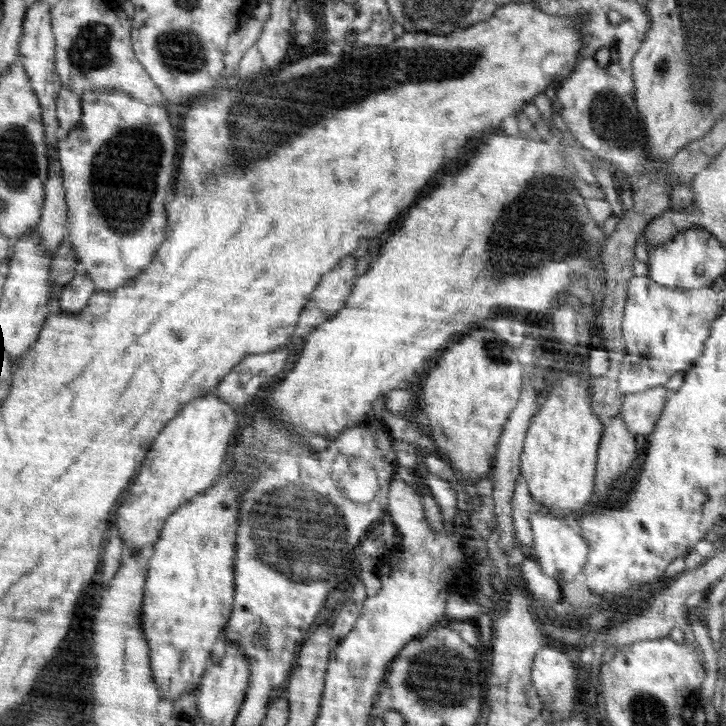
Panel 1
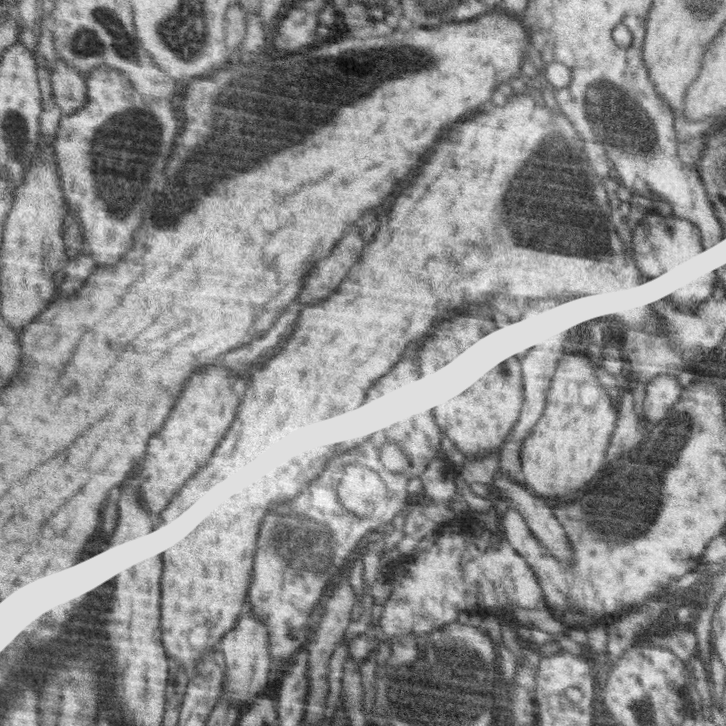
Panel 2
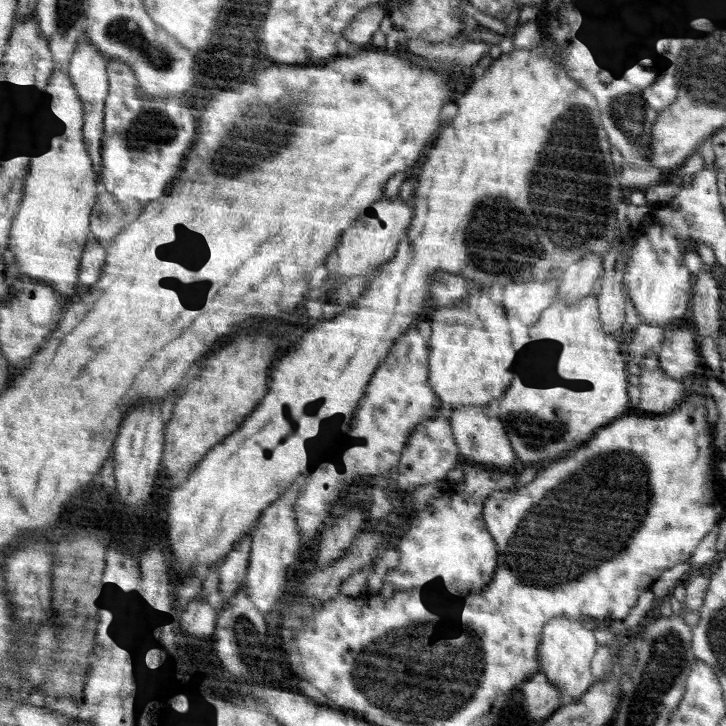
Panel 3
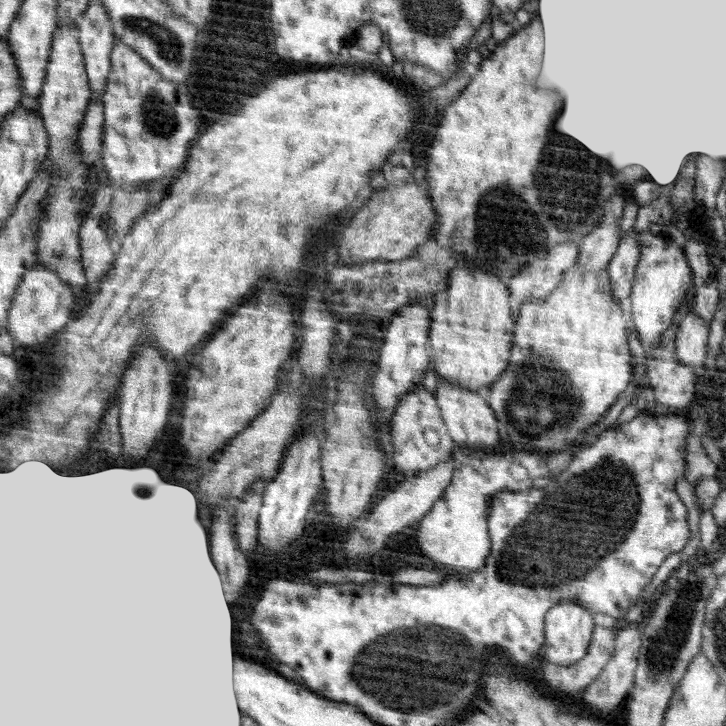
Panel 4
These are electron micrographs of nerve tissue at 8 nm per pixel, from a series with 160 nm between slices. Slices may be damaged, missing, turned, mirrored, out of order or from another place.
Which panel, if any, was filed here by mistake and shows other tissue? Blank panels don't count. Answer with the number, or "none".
none

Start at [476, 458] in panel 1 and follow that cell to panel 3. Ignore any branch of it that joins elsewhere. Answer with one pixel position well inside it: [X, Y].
[473, 361]

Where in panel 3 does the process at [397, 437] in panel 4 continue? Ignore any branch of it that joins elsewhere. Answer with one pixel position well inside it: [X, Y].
[432, 453]

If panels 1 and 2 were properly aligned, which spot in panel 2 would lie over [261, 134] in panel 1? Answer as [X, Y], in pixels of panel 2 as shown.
[257, 127]

